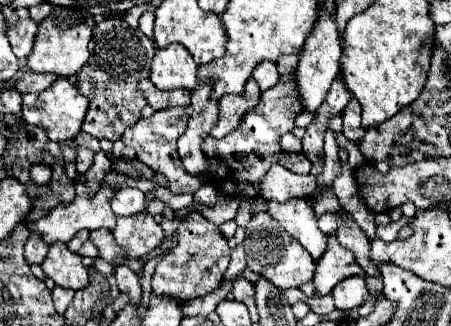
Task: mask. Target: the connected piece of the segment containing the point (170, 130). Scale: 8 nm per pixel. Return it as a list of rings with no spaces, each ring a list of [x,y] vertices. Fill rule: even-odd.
[[[169,107],[169,109],[157,111],[155,115],[147,117],[147,119],[139,119],[133,127],[125,129],[125,133],[121,137],[123,145],[135,149],[137,159],[141,163],[151,167],[155,173],[165,175],[167,189],[173,191],[173,193],[195,193],[205,183],[203,179],[191,177],[191,175],[185,173],[181,161],[179,161],[179,153],[177,153],[177,139],[187,129],[189,115],[191,115],[189,107]]]

